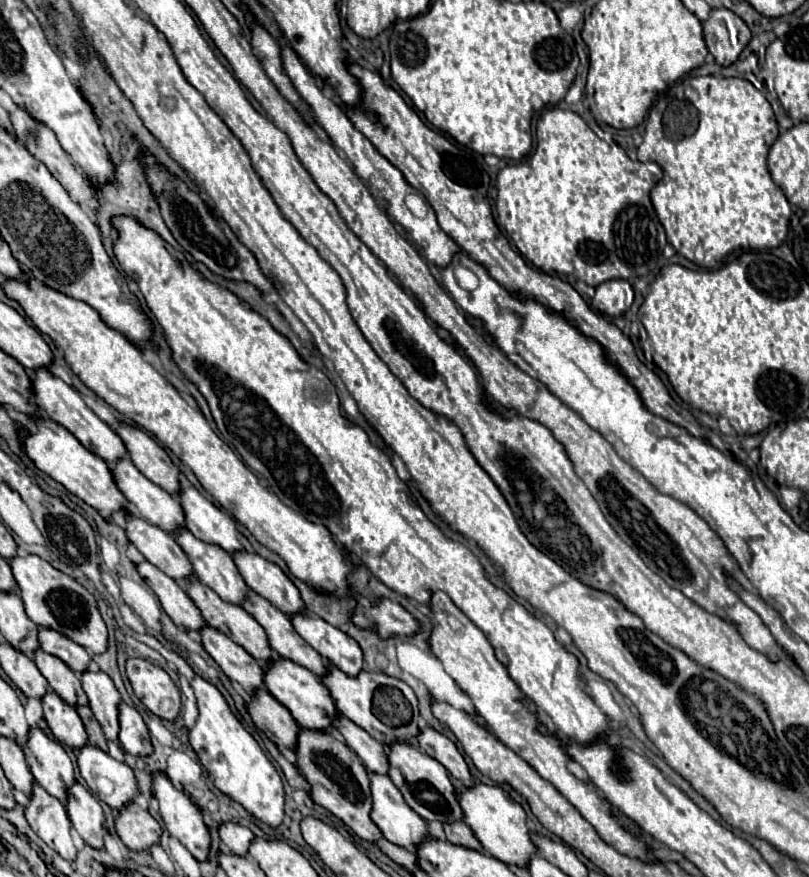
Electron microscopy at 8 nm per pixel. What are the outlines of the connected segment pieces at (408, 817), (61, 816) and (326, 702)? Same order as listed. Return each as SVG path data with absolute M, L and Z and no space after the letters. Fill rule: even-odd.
M369 772L371 780L371 820L381 830L381 834L407 850L411 850L423 836L429 834L427 822L403 800L401 792L393 782L383 776Z
M39 784L33 788L33 796L29 798L29 806L25 808L27 822L33 832L55 852L59 852L65 860L77 858L77 848L71 838L71 820L63 808L63 804L49 796Z
M275 656L267 660L263 666L263 682L265 682L265 688L291 712L291 716L301 728L309 728L309 730L331 730L333 728L331 716L337 714L335 700L331 698L327 688L321 684L321 680L311 670L283 656Z

